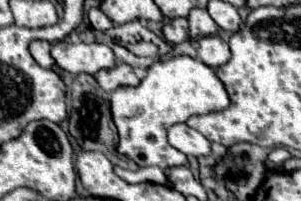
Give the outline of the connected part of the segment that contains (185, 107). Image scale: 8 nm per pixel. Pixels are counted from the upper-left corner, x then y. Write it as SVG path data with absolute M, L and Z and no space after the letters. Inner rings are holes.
M183 55L183 57L171 57L165 61L157 61L155 65L149 67L147 77L137 87L119 87L111 93L111 115L117 127L117 133L119 133L117 151L129 157L131 161L135 161L139 167L145 167L145 165L157 165L161 169L181 167L181 165L189 167L187 155L183 155L181 151L177 151L175 147L167 143L167 129L175 123L185 123L193 115L223 111L227 107L229 107L229 97L227 97L227 91L223 89L223 83L215 75L215 71L207 67L205 63L201 63L199 59L191 59Z

